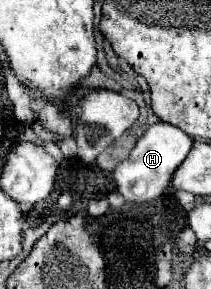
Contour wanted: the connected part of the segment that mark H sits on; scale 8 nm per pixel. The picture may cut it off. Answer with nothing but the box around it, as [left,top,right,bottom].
[112,122,192,202]

